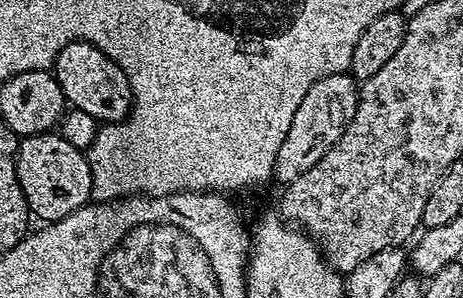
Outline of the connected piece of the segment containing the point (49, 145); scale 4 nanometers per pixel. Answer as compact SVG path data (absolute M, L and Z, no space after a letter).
M45 133L43 135L25 135L19 140L16 148L16 176L20 182L22 193L26 197L26 205L33 216L36 215L44 223L53 223L92 199L92 174L85 152L74 149L70 141L63 139L58 133Z

